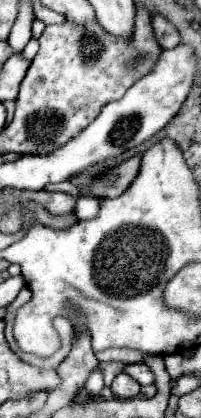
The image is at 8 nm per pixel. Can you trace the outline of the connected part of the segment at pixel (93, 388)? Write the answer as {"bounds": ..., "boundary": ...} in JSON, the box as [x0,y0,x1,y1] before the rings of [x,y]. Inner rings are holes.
{"bounds":[86,367,104,397],"boundary":[[[100,367],[94,369],[94,373],[90,375],[88,383],[86,383],[86,391],[92,395],[92,397],[98,397],[100,391],[104,387],[104,379],[102,379],[102,373],[100,373]]]}

